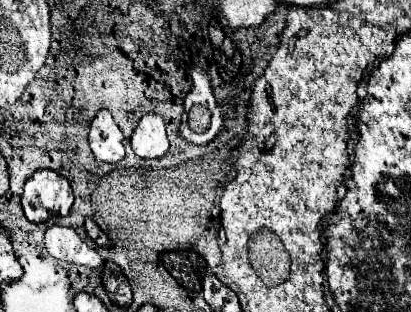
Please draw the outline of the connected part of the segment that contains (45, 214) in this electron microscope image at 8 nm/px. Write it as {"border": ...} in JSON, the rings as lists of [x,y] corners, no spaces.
{"border":[[[37,170],[25,182],[21,204],[27,220],[39,224],[51,216],[67,216],[73,206],[73,190],[61,174],[53,170]]]}

